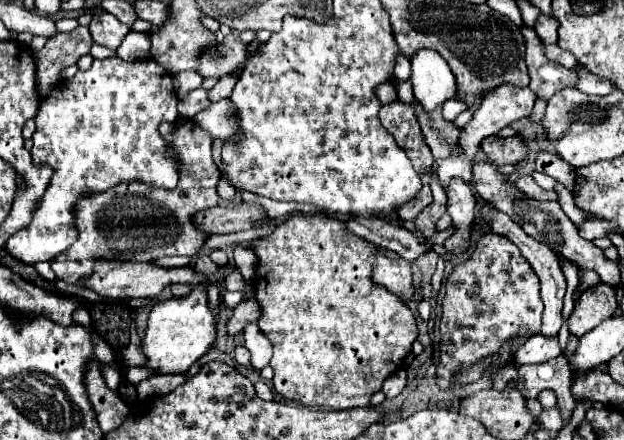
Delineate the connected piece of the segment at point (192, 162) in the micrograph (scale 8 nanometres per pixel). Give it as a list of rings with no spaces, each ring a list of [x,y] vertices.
[[[181,117],[181,127],[173,133],[171,147],[175,147],[175,155],[179,155],[179,185],[173,191],[163,191],[159,187],[147,187],[145,183],[123,183],[121,187],[111,187],[107,191],[95,193],[95,195],[83,195],[79,201],[79,207],[75,207],[75,227],[79,227],[79,239],[65,251],[65,255],[57,255],[51,261],[51,267],[57,275],[57,279],[63,279],[71,285],[79,285],[79,279],[87,279],[91,275],[95,259],[111,259],[111,261],[155,261],[159,257],[169,255],[189,255],[193,257],[207,241],[207,233],[199,231],[193,225],[193,215],[207,207],[215,207],[219,203],[217,195],[217,181],[219,181],[219,169],[211,157],[211,133],[203,131],[199,125],[195,125],[193,119]]]

